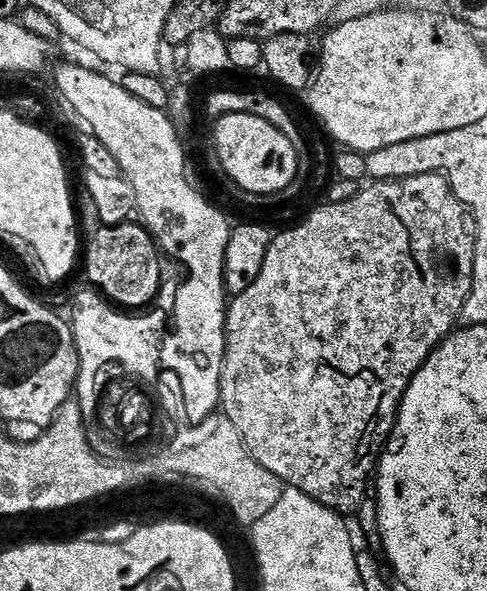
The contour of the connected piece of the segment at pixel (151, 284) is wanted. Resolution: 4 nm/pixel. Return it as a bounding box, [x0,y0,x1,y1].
[84,220,162,308]

